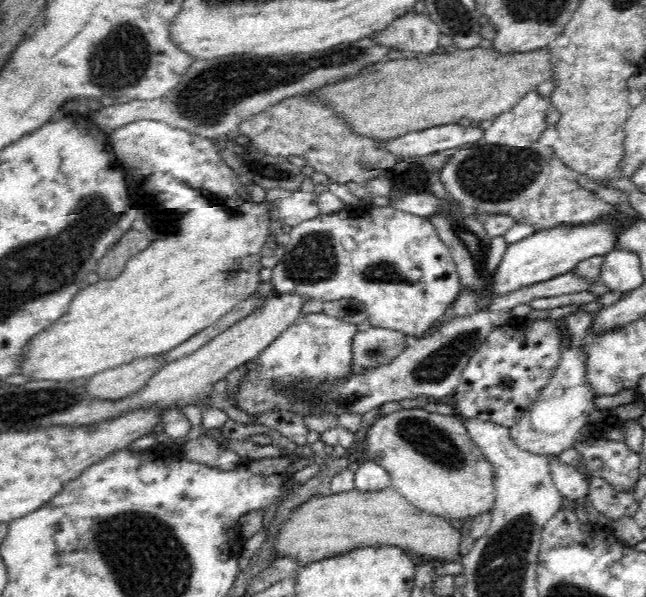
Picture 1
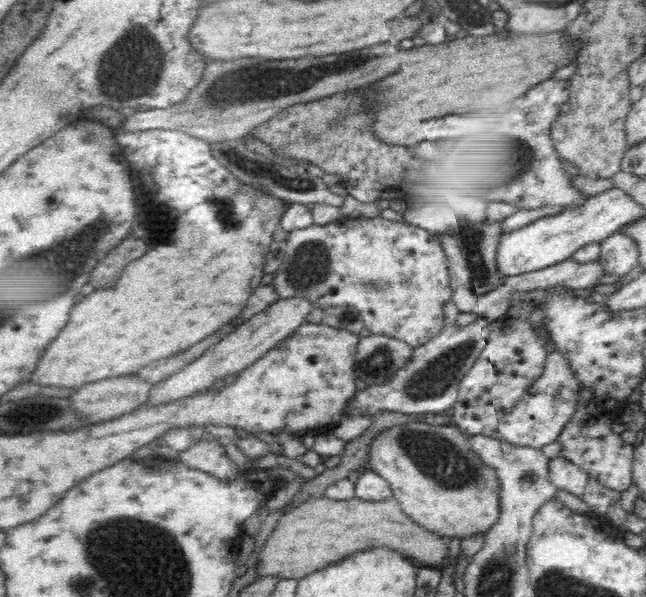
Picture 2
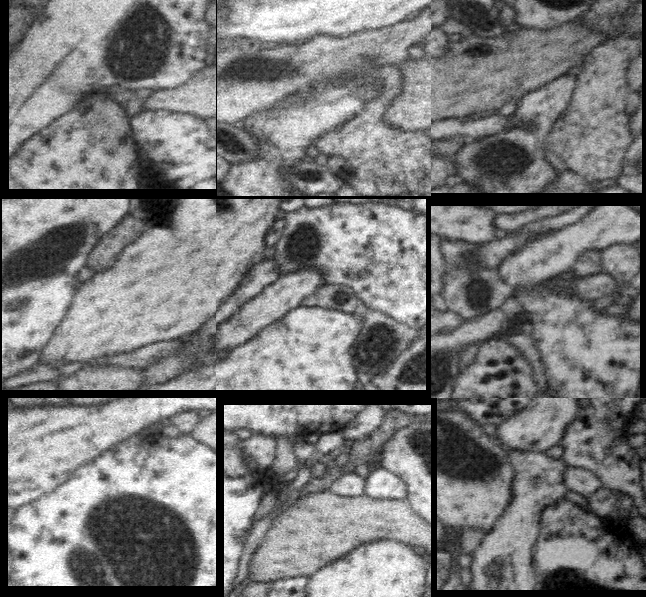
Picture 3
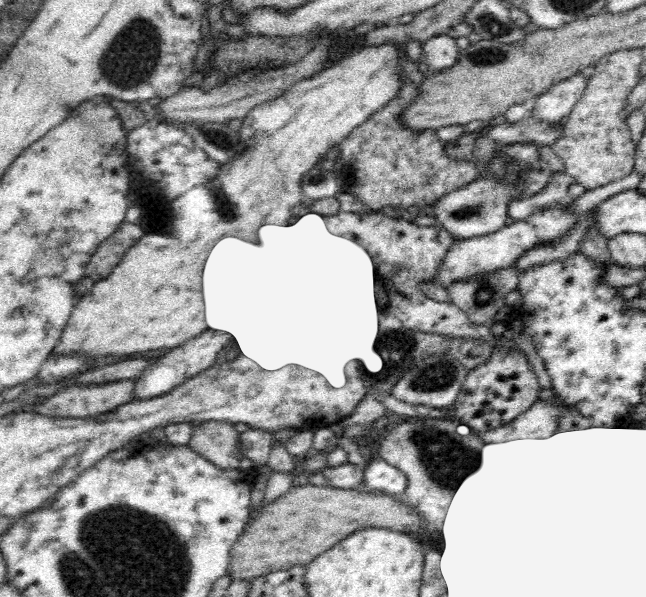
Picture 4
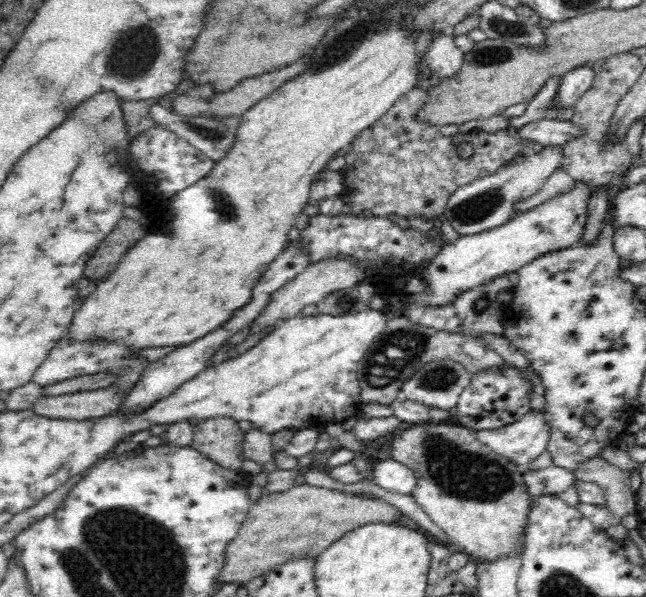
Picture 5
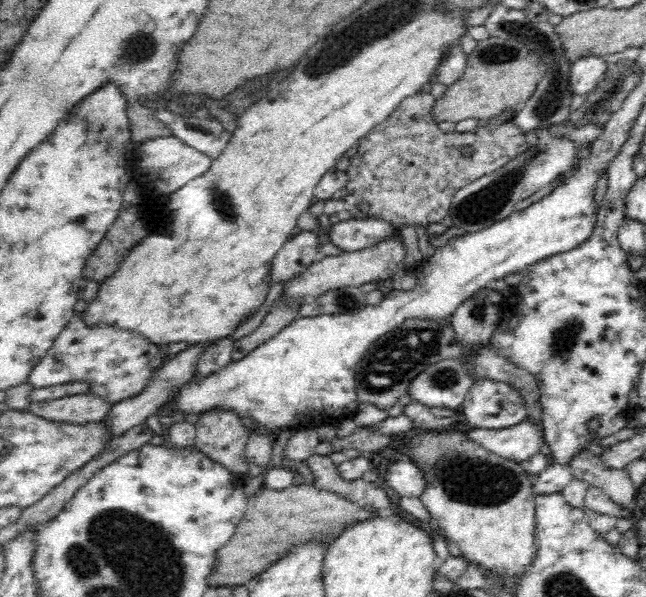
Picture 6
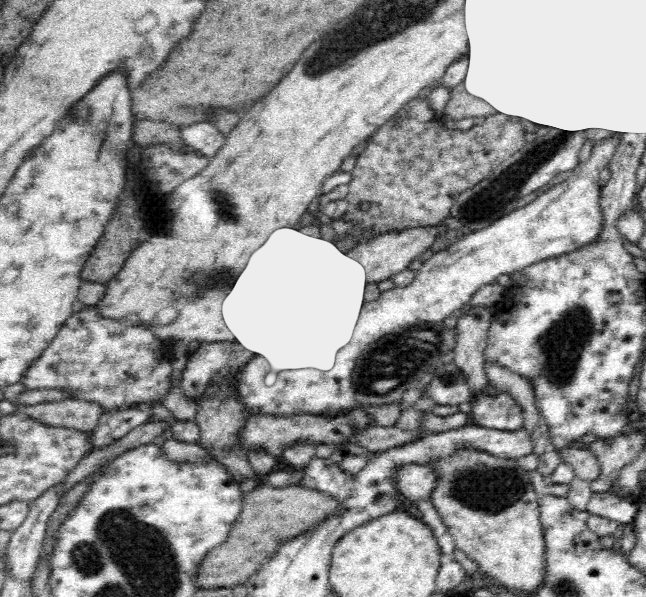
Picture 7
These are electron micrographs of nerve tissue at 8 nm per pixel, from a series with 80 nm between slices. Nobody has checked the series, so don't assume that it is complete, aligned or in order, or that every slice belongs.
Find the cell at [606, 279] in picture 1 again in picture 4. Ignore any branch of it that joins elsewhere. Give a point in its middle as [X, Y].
[634, 251]

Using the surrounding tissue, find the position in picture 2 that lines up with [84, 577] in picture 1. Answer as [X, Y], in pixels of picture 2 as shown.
[79, 587]

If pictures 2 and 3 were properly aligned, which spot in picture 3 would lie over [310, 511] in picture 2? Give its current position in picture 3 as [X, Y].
[316, 509]

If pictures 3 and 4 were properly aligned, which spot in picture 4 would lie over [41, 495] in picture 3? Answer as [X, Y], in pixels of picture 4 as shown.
[33, 506]

